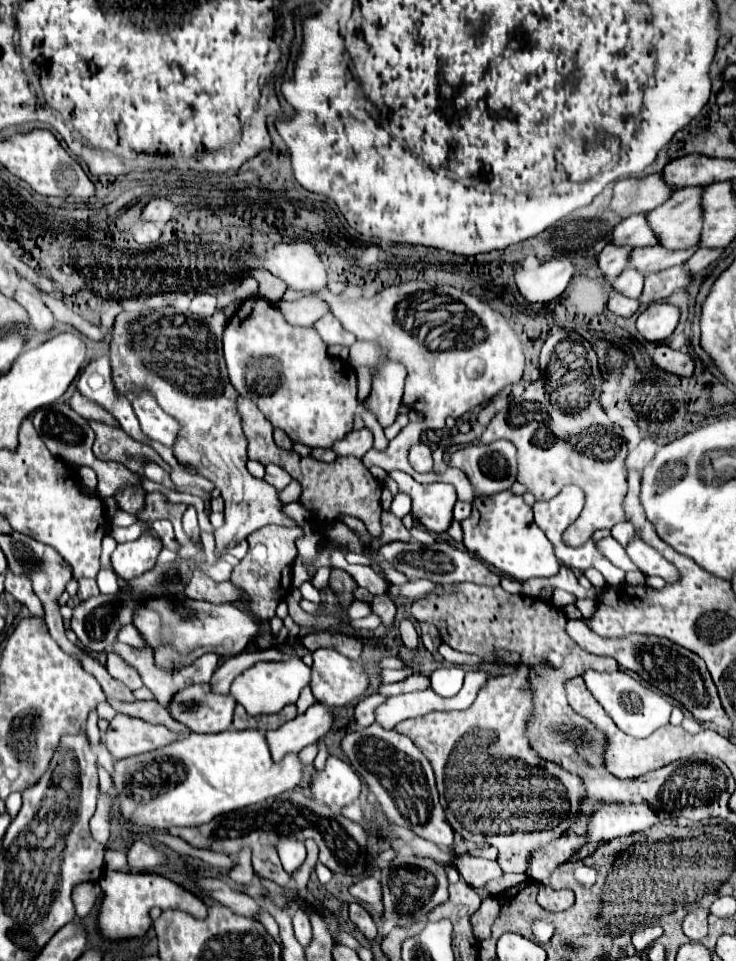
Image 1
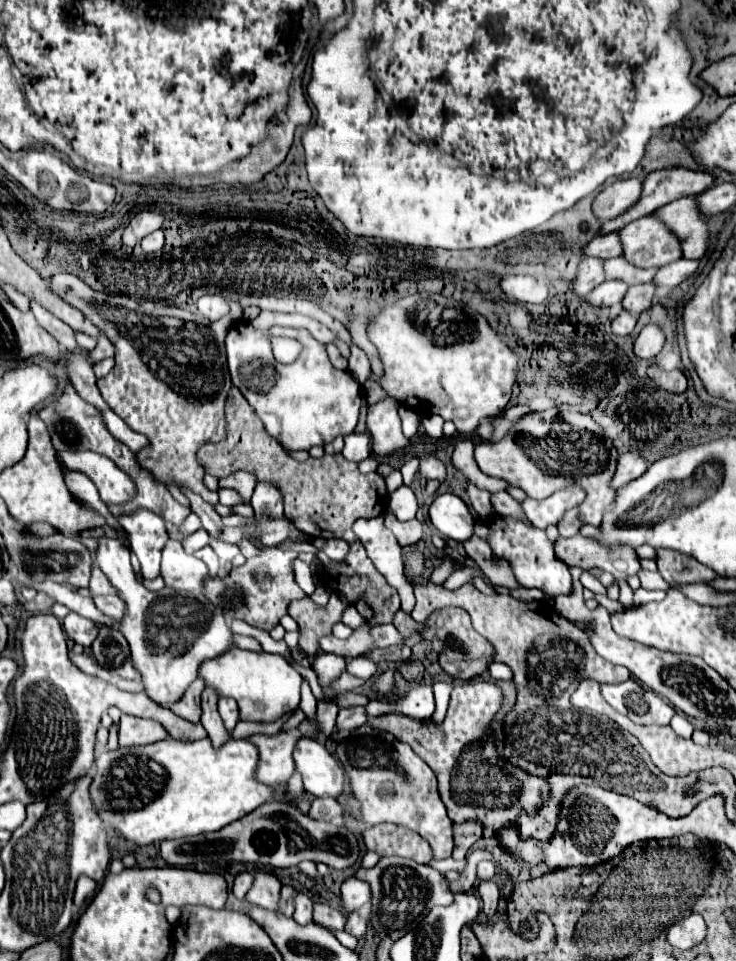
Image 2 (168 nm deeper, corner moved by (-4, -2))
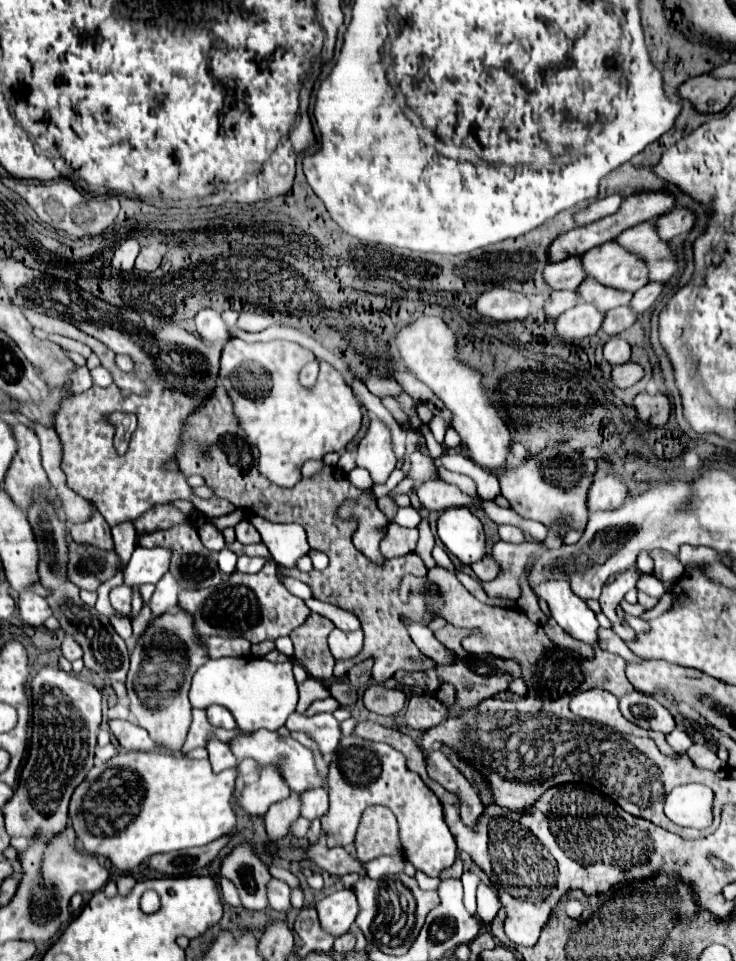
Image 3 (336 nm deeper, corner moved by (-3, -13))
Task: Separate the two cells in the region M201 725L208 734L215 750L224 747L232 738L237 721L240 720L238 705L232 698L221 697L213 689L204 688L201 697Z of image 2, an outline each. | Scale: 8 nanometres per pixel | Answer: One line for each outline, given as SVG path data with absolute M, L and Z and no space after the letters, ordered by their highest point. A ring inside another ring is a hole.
M204 688L202 691L201 704L201 725L203 725L205 731L208 734L211 745L215 750L224 747L225 743L229 742L232 738L230 731L223 724L221 716L217 709L219 696L215 694L213 689Z
M219 696L217 709L227 731L233 732L237 721L240 720L239 709L235 700Z

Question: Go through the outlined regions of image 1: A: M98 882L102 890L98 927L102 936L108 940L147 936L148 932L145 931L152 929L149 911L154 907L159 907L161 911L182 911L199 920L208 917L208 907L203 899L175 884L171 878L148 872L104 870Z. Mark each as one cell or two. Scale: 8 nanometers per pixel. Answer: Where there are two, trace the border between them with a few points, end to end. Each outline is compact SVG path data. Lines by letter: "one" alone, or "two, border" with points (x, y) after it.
A: one

